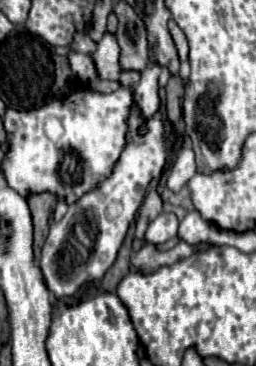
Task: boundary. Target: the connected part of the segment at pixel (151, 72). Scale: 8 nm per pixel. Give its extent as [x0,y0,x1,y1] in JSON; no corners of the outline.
[136,62,160,118]

